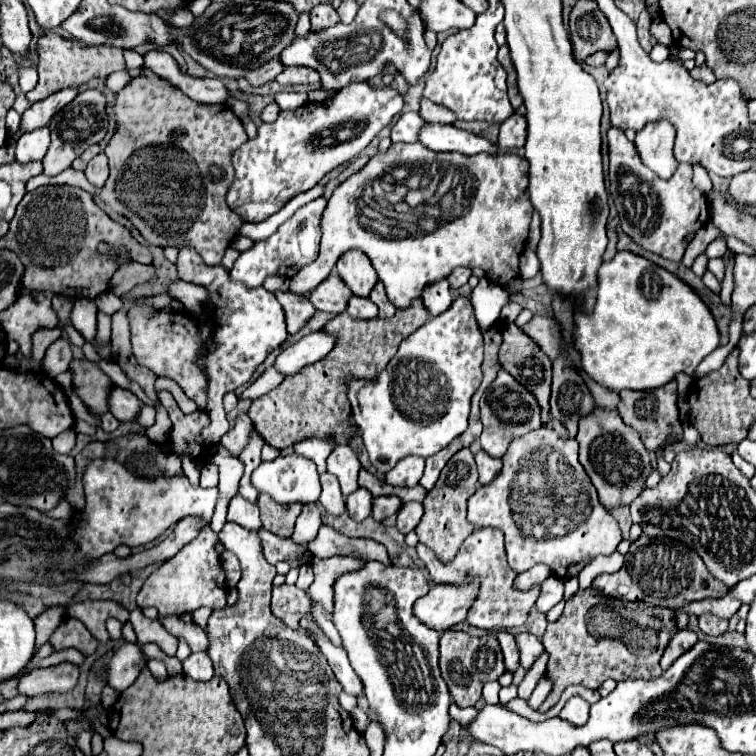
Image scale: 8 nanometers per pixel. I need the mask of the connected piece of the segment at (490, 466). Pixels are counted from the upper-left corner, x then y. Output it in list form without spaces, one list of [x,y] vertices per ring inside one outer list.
[[[480,450],[474,458],[476,458],[476,464],[478,464],[478,474],[480,474],[478,482],[480,482],[480,484],[492,482],[492,480],[498,476],[498,472],[500,472],[502,462],[500,462],[498,458],[488,456],[484,450]]]

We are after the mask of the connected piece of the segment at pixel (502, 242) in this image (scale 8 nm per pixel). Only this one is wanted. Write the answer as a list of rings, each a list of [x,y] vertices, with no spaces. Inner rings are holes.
[[[420,142],[392,144],[386,152],[378,152],[368,162],[368,166],[352,174],[346,182],[342,182],[334,190],[320,222],[322,228],[320,254],[312,264],[304,266],[290,280],[290,292],[296,294],[312,292],[322,280],[328,278],[338,258],[348,248],[358,248],[370,258],[374,270],[378,272],[378,278],[386,286],[388,298],[396,308],[408,308],[412,300],[422,294],[424,286],[446,278],[452,272],[452,268],[458,266],[468,266],[468,268],[480,266],[486,272],[488,280],[506,286],[510,280],[518,278],[520,274],[518,256],[524,250],[533,211],[534,208],[528,200],[528,162],[516,154],[476,154],[476,156],[462,156],[458,152],[436,154],[424,148]],[[414,162],[454,164],[458,168],[462,190],[466,190],[464,194],[470,194],[466,212],[454,218],[452,222],[446,222],[436,230],[418,238],[382,238],[380,234],[362,228],[358,220],[360,214],[358,200],[364,188],[370,186],[376,178],[380,178],[384,172]]]

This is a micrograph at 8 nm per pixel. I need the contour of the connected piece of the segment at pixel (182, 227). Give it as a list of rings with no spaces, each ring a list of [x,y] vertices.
[[[144,68],[140,78],[134,78],[116,96],[116,134],[108,142],[104,154],[110,160],[110,178],[102,188],[100,198],[118,214],[126,216],[152,246],[194,248],[208,266],[220,264],[224,250],[236,236],[242,220],[228,208],[226,192],[234,178],[230,156],[248,136],[242,122],[224,104],[198,104],[184,96],[170,82],[158,78]]]

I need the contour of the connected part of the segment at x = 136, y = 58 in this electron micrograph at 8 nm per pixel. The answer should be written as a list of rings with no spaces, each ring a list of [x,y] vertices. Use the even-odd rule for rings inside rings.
[[[124,50],[124,58],[126,58],[126,68],[128,70],[144,66],[144,58],[138,52],[134,52],[134,50]]]

